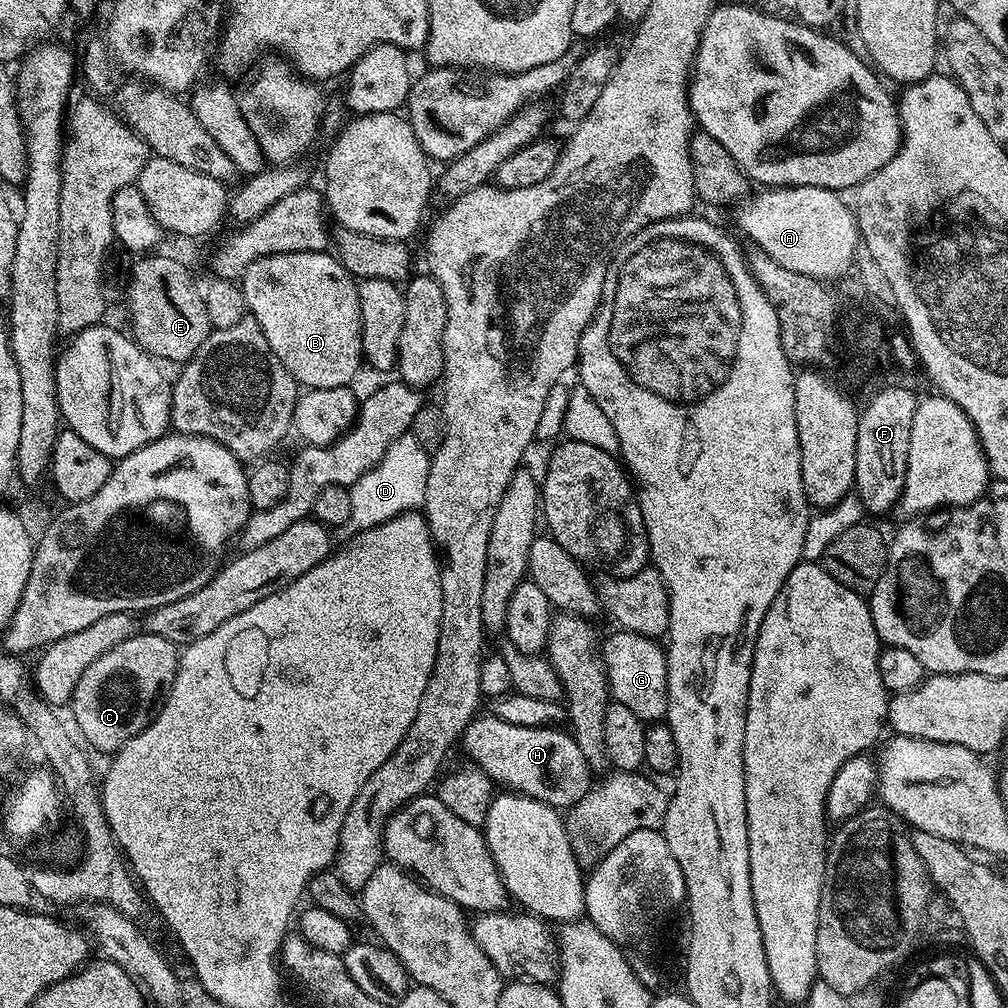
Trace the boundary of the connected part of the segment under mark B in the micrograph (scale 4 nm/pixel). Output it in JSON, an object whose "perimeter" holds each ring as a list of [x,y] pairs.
{"perimeter":[[[291,252],[290,254],[274,254],[266,258],[258,258],[249,268],[244,271],[243,276],[238,280],[240,289],[244,292],[246,306],[251,316],[258,322],[262,334],[266,334],[266,342],[270,350],[290,370],[290,374],[295,378],[297,385],[305,389],[326,388],[326,387],[349,387],[356,376],[356,371],[362,368],[364,351],[362,350],[362,322],[360,321],[360,303],[358,302],[358,283],[355,276],[351,276],[335,255],[328,252]]]}

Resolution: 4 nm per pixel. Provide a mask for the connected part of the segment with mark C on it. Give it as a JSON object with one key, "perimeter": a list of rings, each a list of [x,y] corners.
{"perimeter":[[[146,631],[126,638],[126,642],[118,642],[118,646],[106,650],[102,658],[94,658],[94,662],[86,666],[82,678],[78,678],[78,686],[74,686],[74,694],[70,701],[72,716],[76,719],[76,728],[84,735],[83,743],[89,749],[92,747],[100,752],[114,754],[126,741],[138,735],[151,722],[157,711],[158,701],[167,693],[168,687],[172,684],[177,659],[177,645]]]}

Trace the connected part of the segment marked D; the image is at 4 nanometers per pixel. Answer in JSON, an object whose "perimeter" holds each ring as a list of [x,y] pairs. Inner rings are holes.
{"perimeter":[[[404,433],[390,447],[383,458],[349,487],[350,522],[345,527],[347,535],[381,525],[404,512],[421,509],[425,500],[426,478],[429,477],[431,455],[419,446],[411,433]]]}

